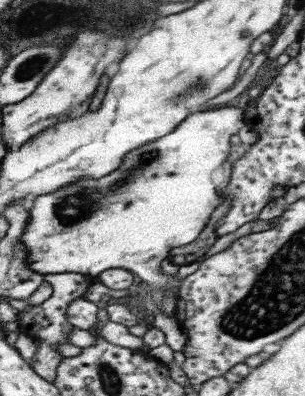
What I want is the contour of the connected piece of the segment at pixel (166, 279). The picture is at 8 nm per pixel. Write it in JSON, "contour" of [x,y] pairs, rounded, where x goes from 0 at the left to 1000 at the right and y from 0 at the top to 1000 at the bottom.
{"contour":[[[725,268],[711,275],[682,273],[675,280],[649,280],[623,290],[597,313],[584,316],[584,323],[570,328],[570,333],[521,348],[515,356],[459,369],[452,379],[439,379],[439,384],[426,384],[426,389],[413,389],[400,419],[393,419],[374,439],[354,439],[354,444],[341,444],[341,449],[328,449],[328,455],[308,455],[308,449],[262,452],[259,457],[239,460],[239,465],[207,470],[197,480],[170,490],[118,497],[102,528],[98,566],[89,571],[89,583],[72,601],[72,616],[85,621],[85,631],[92,631],[95,639],[89,659],[102,679],[131,687],[131,692],[262,689],[292,694],[305,699],[305,705],[318,705],[328,692],[361,679],[413,679],[433,684],[466,710],[508,730],[544,730],[548,742],[541,745],[548,750],[531,775],[531,790],[577,806],[580,758],[590,745],[587,727],[593,725],[597,710],[577,705],[574,697],[580,692],[541,692],[541,687],[531,687],[531,659],[554,652],[564,631],[584,629],[587,624],[610,624],[643,609],[659,593],[659,586],[685,568],[698,535],[721,515],[734,515],[734,510],[675,510],[675,500],[656,500],[656,485],[675,485],[675,434],[689,434],[689,429],[728,419],[734,409],[751,404],[757,374],[764,374],[764,369],[754,366],[754,354],[761,354],[767,338],[780,338],[807,316],[813,313],[803,295],[803,275],[793,273]]]}

